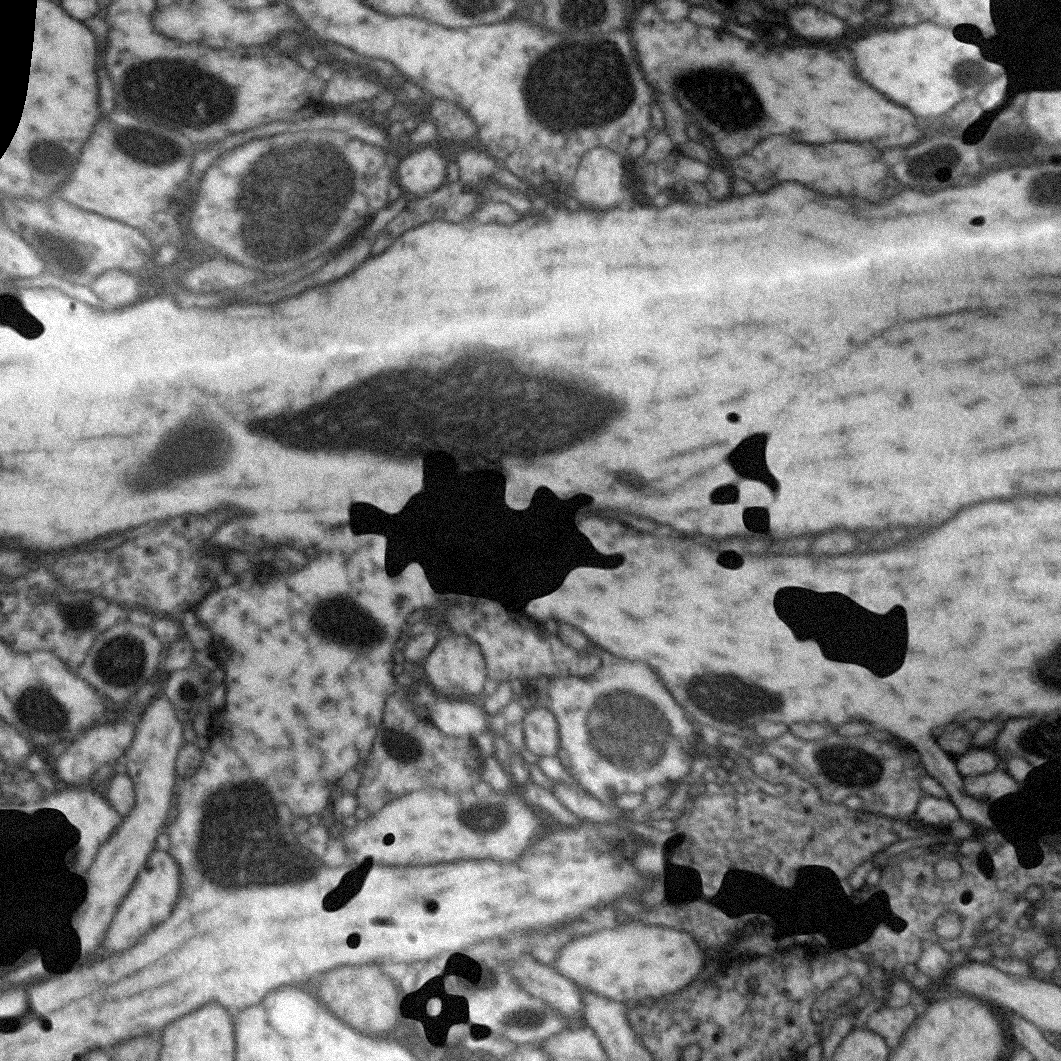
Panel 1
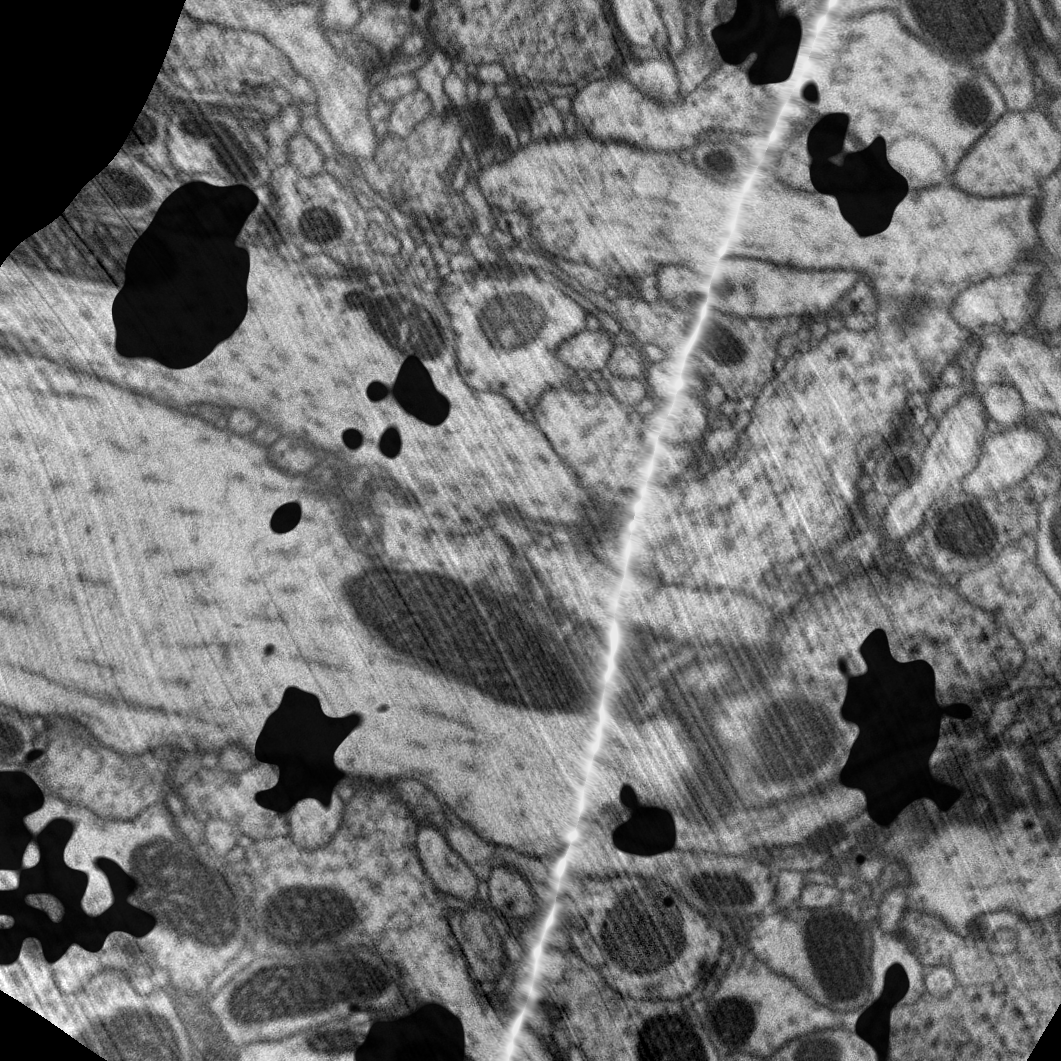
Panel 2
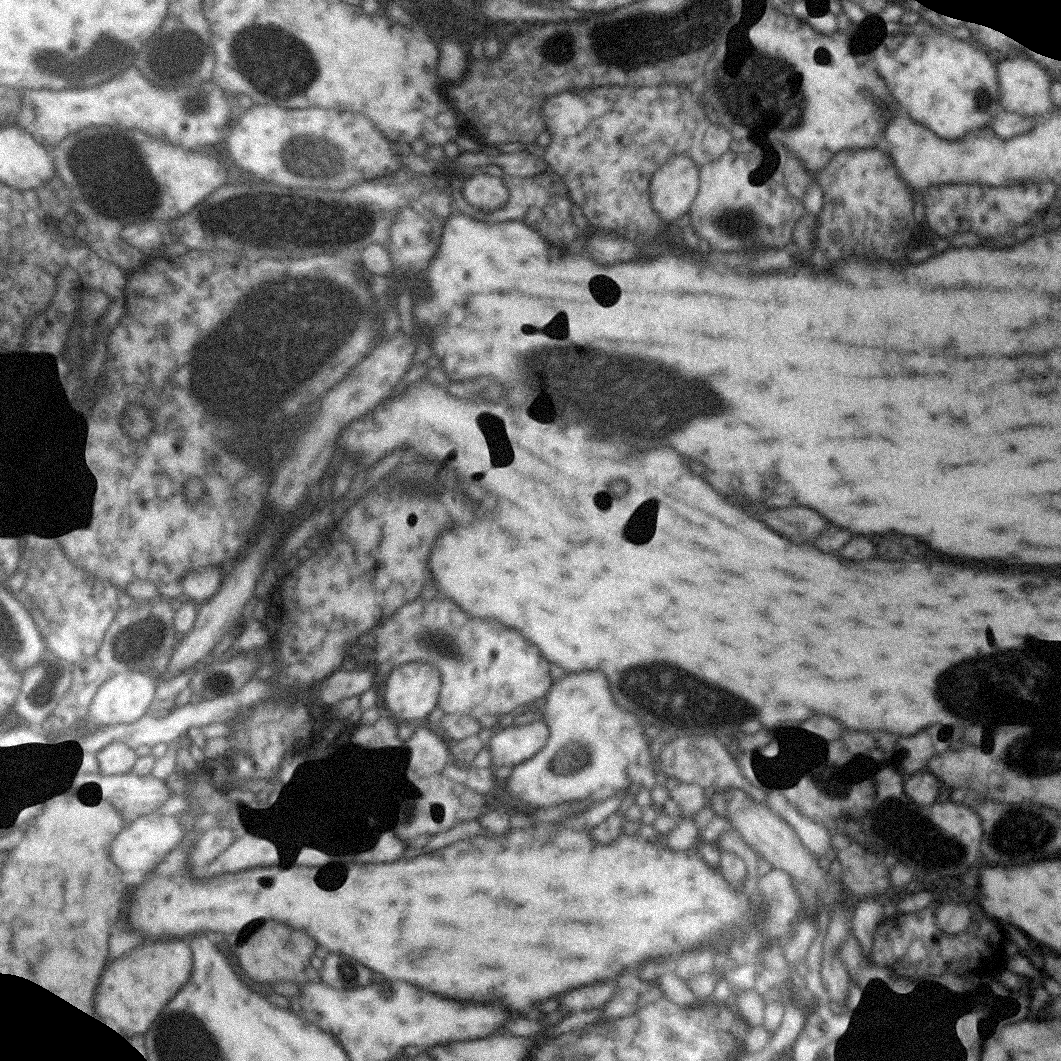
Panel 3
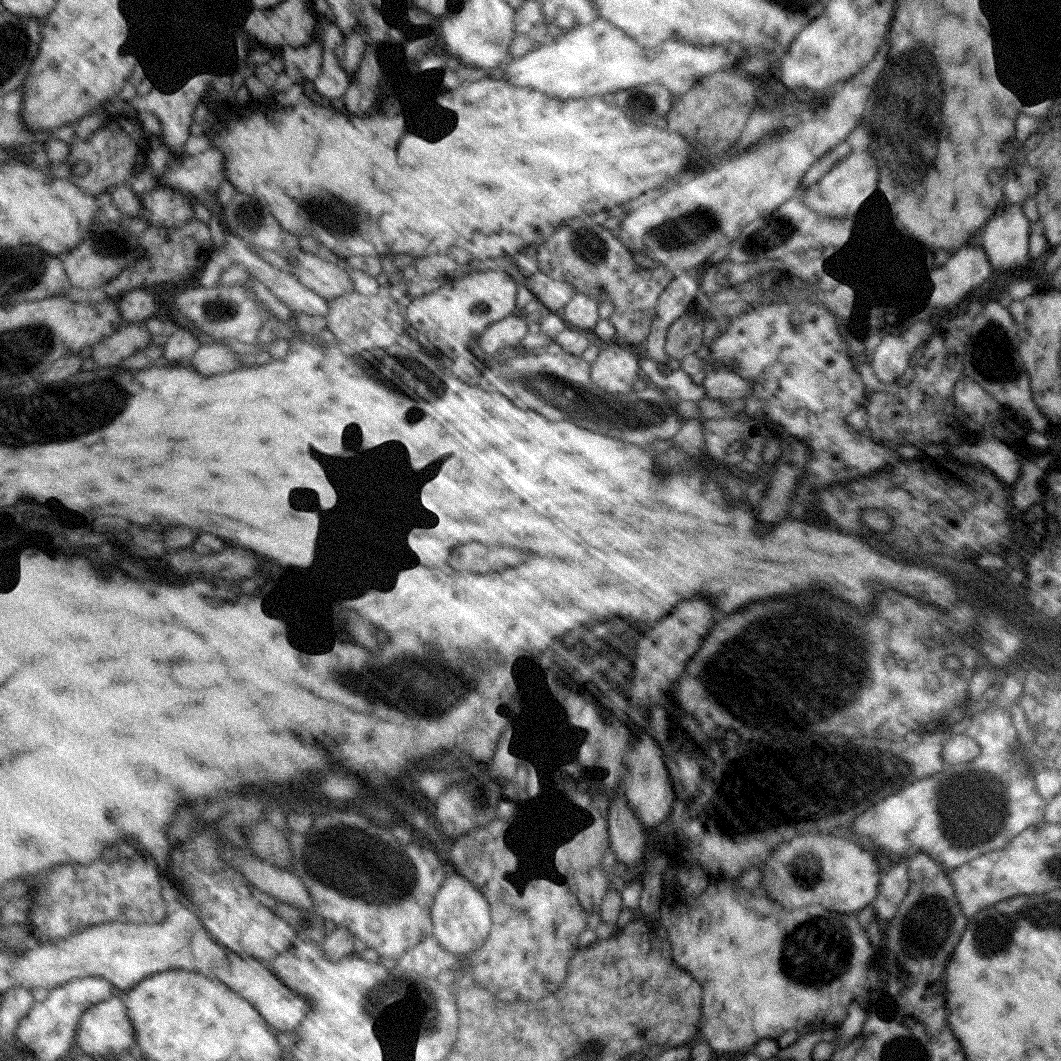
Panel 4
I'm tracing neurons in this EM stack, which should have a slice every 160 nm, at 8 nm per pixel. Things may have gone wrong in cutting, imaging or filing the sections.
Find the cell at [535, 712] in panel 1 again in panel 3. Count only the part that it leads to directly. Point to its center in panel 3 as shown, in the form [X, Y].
[510, 745]

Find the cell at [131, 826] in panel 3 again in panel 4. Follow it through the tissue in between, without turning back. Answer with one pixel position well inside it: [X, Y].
[850, 189]

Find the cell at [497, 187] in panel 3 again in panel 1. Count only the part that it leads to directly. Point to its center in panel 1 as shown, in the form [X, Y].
[422, 171]

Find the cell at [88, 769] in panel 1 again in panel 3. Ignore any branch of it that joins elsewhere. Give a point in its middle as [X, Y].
[125, 697]

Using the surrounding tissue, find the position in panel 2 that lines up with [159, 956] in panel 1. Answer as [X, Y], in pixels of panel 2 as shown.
[1035, 255]

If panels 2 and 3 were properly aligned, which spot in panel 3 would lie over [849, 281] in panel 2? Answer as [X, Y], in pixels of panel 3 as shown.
[253, 843]

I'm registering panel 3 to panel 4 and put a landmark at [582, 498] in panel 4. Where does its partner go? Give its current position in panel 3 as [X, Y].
[468, 533]

